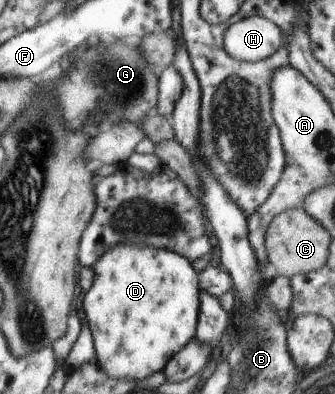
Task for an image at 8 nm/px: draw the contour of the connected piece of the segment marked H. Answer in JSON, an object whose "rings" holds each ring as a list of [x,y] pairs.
{"rings":[[[250,16],[230,25],[223,42],[226,53],[232,59],[246,62],[264,60],[285,45],[280,27],[258,16]]]}

